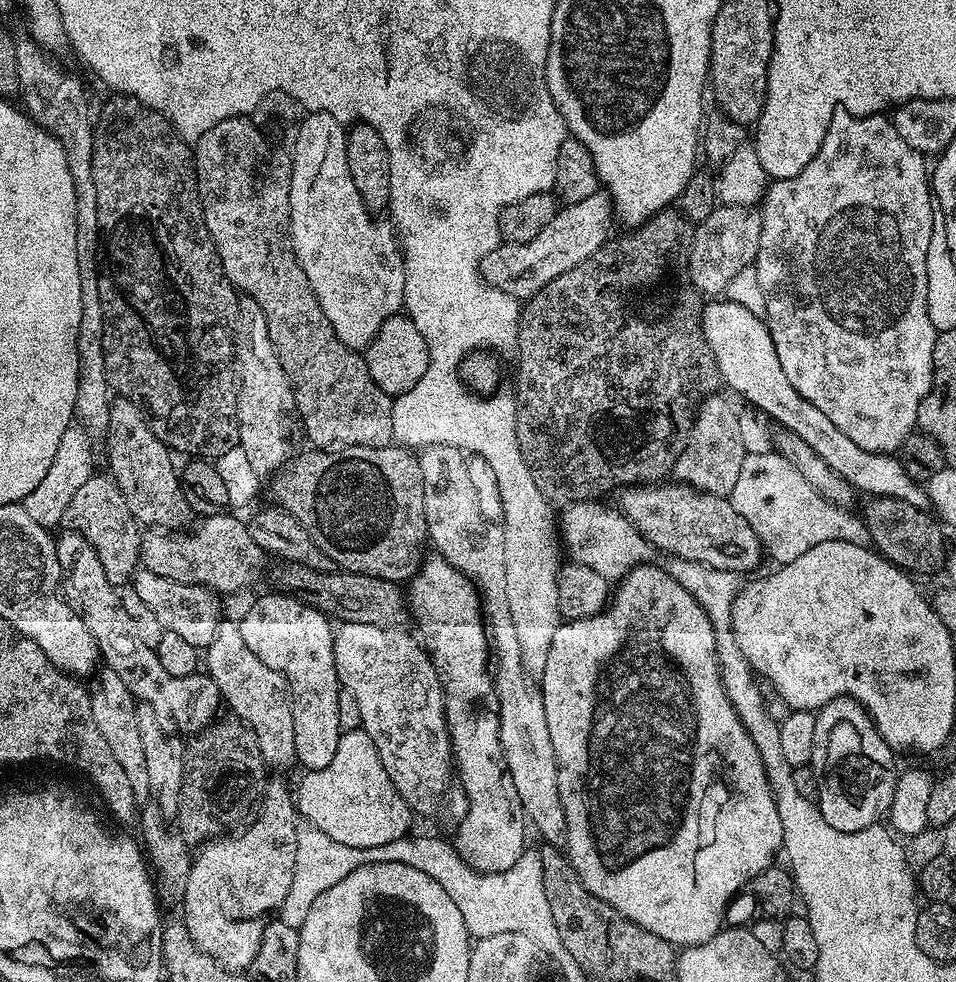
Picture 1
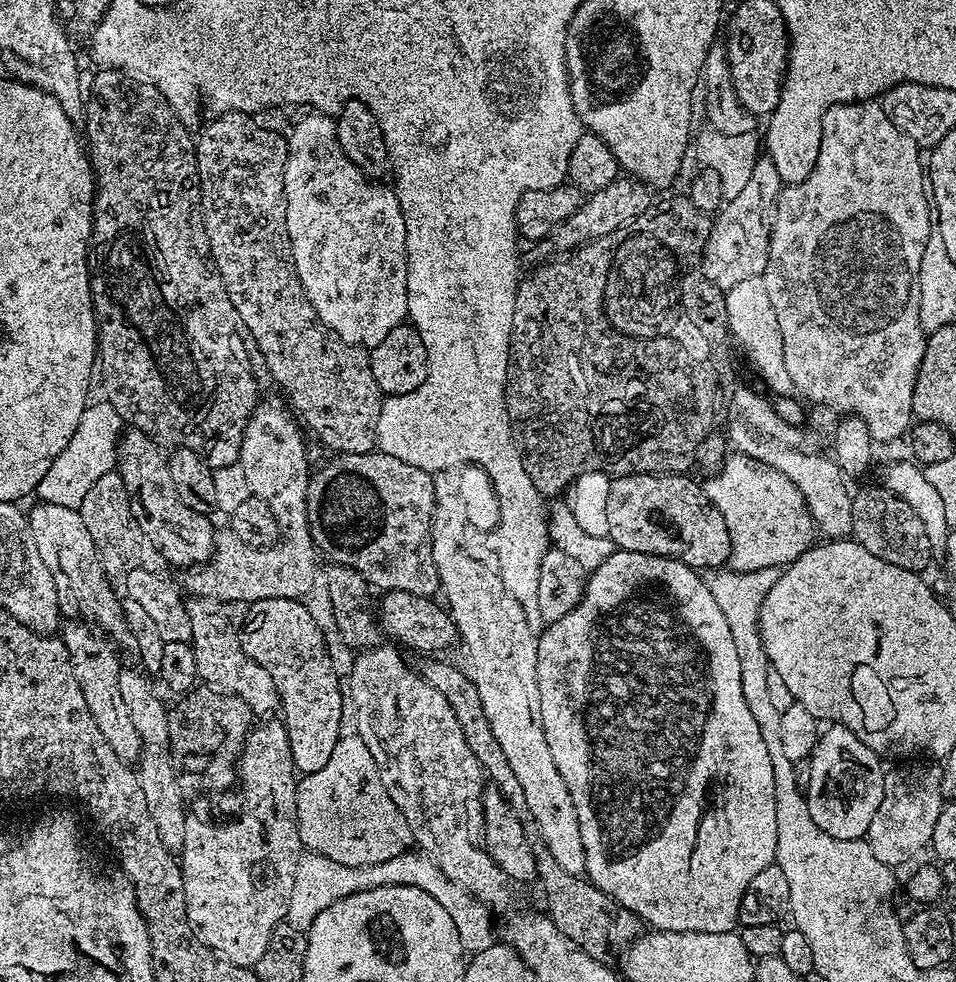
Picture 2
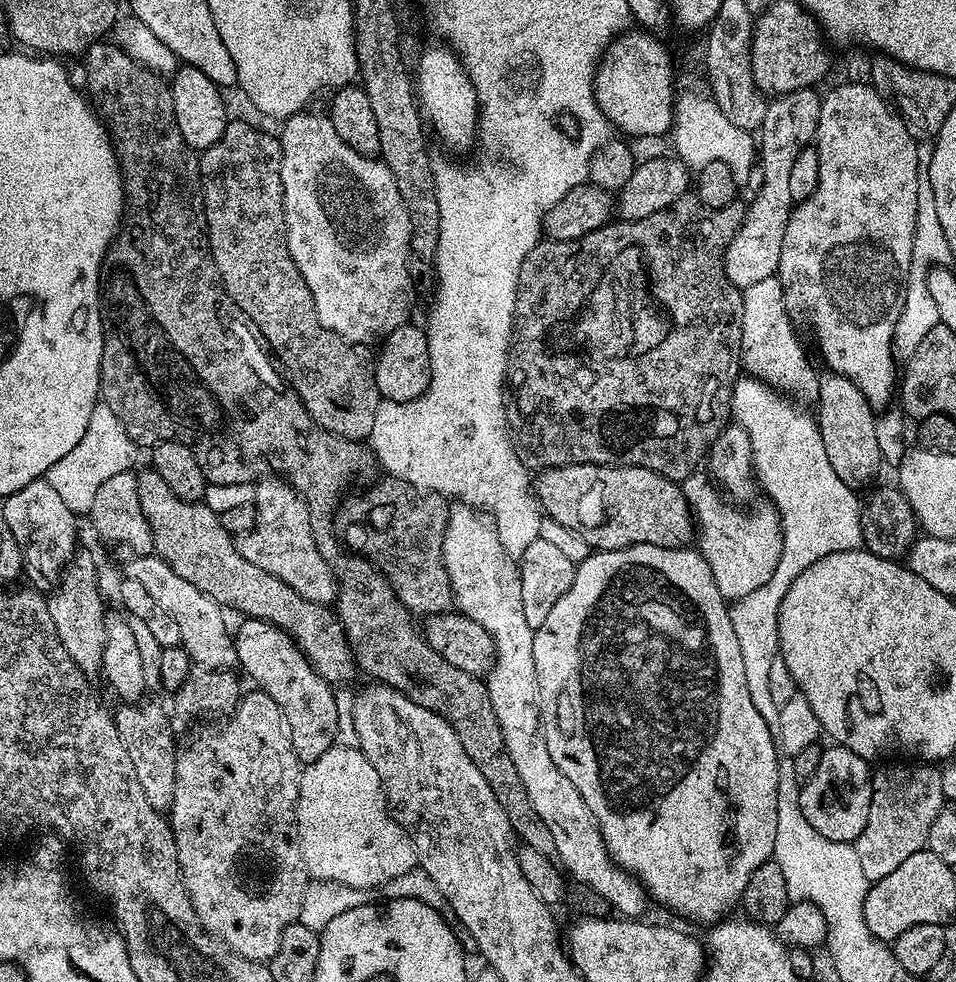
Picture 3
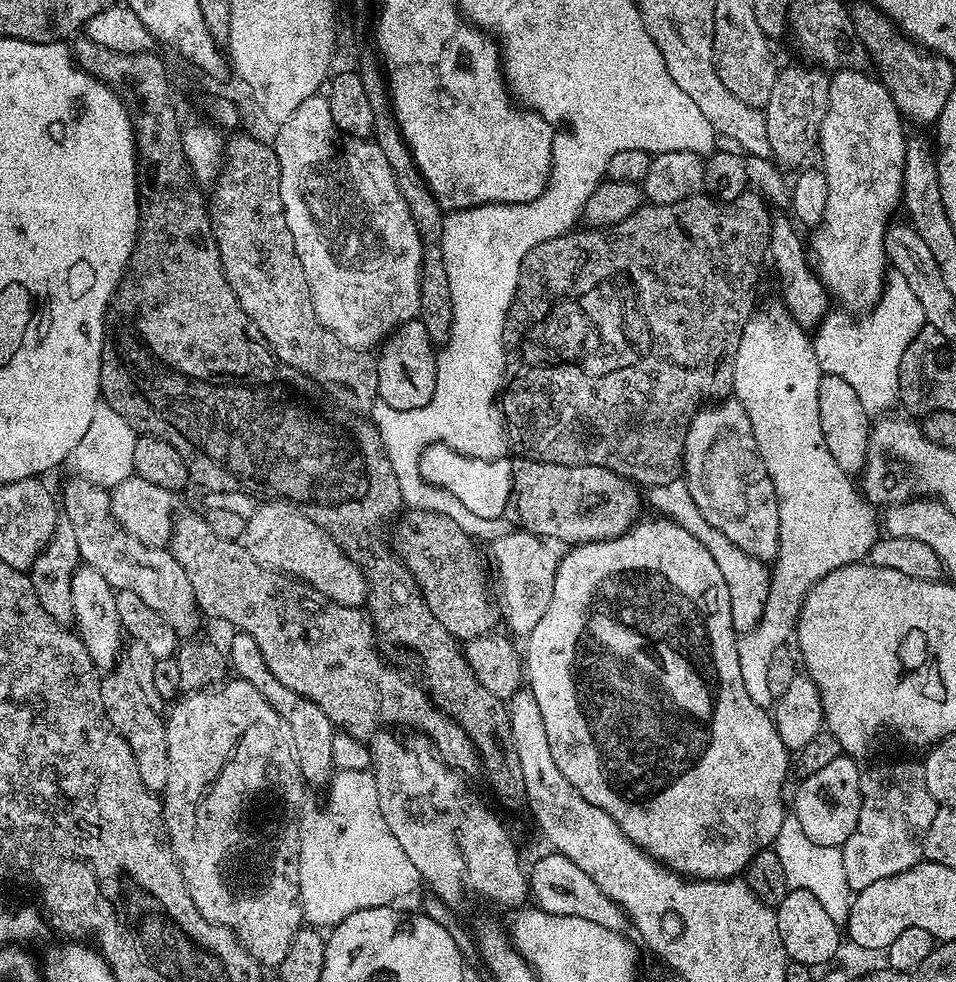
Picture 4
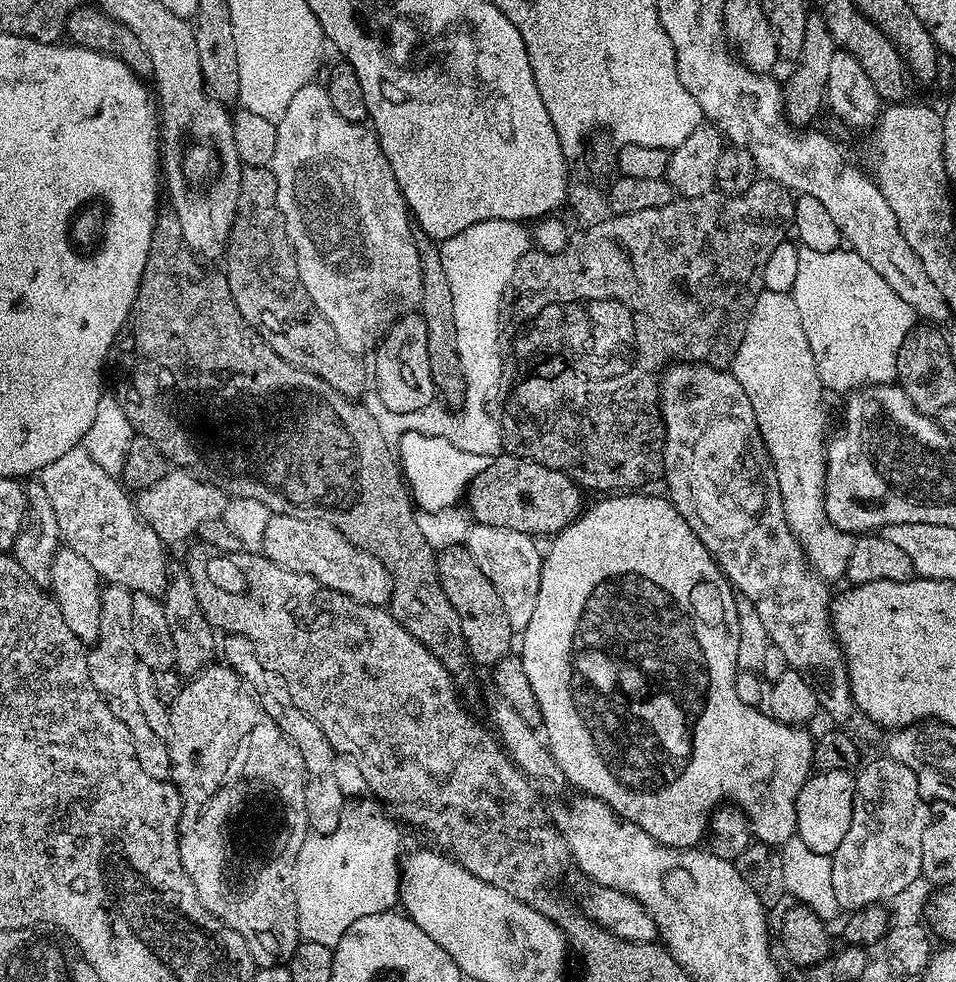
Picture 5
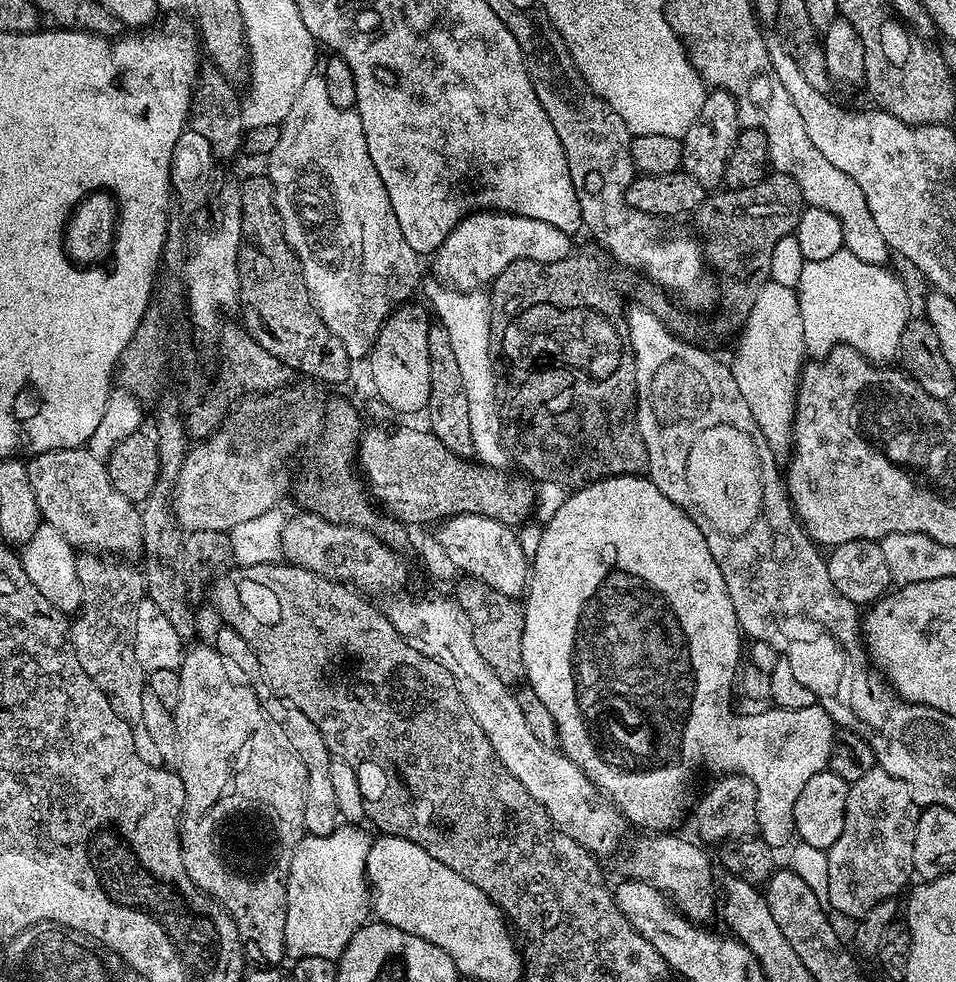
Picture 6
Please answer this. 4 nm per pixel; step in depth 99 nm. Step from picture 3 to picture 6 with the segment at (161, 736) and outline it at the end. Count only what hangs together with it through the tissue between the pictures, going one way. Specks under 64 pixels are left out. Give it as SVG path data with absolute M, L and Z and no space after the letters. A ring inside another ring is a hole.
M84 552L77 555L78 582L82 586L80 611L75 613L70 624L72 649L76 652L82 670L90 674L94 686L106 694L114 714L130 726L134 734L134 746L138 758L155 768L165 763L158 754L156 744L151 740L142 723L142 694L146 690L146 674L134 658L132 645L132 619L140 600L146 596L146 577L139 567L120 558L109 558L104 554Z

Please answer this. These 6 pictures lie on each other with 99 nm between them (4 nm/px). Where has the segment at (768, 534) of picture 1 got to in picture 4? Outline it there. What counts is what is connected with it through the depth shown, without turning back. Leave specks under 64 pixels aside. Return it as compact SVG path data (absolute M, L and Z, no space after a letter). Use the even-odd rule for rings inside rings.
M684 479L647 489L646 500L660 511L657 513L661 517L682 526L682 530L690 530L690 534L694 534L694 538L698 538L698 542L702 542L702 546L710 550L710 558L718 562L718 570L722 570L722 578L726 578L726 586L730 590L730 618L734 622L737 633L749 632L762 618L762 610L766 610L770 572L765 561L758 560L755 556L743 552L738 546L734 546L730 538L726 538L718 529L710 526L706 518L702 518L698 506L694 506L694 498L690 498L688 483Z

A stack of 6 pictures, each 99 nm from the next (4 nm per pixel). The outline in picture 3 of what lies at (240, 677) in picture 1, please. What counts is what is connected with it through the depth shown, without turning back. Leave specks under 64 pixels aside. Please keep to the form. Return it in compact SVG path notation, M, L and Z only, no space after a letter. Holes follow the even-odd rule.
M132 556L129 564L125 566L123 575L127 579L138 582L146 590L149 601L159 611L174 618L180 635L179 647L188 651L188 657L192 659L193 665L201 668L223 668L232 670L237 667L236 642L230 631L230 624L224 621L225 609L214 598L202 594L198 586L190 586L186 578L178 578L174 570L161 560L159 556Z

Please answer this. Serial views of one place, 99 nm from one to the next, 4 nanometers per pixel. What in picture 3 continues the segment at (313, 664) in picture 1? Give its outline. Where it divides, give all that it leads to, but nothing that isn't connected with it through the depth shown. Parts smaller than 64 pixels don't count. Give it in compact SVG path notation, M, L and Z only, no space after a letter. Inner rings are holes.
M244 618L239 622L241 624L234 628L237 665L244 667L245 674L259 691L270 694L270 698L278 702L278 710L282 710L286 726L290 726L290 738L301 765L313 764L334 747L342 725L333 685L312 669L311 662L288 633L264 620Z

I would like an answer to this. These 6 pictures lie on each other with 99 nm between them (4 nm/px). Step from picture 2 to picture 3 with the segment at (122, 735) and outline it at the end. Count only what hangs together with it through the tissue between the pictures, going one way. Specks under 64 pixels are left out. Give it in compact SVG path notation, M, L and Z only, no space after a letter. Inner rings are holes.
M84 550L77 551L68 561L62 575L64 577L56 593L47 597L50 619L54 621L54 630L58 630L62 646L66 646L66 654L74 658L78 670L82 670L89 678L99 677L102 672L102 650L106 646L106 607L100 597L100 584L96 581L96 560Z

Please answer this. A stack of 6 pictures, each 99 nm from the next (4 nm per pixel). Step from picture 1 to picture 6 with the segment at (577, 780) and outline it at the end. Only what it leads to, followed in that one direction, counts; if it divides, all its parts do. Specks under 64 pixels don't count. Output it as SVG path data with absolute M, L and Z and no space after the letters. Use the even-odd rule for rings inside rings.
M643 475L634 476L608 476L604 480L595 480L593 484L586 484L582 488L577 488L556 508L556 513L548 520L548 525L540 532L540 541L536 544L536 553L533 551L530 556L530 579L526 589L526 599L524 605L524 629L522 630L522 662L524 663L524 676L526 677L527 687L534 690L534 694L538 694L538 698L542 698L542 703L546 706L546 710L550 710L550 714L554 714L554 722L558 726L558 734L560 735L559 751L576 763L582 770L582 774L586 774L586 778L590 778L590 782L594 782L594 786L599 788L613 804L616 805L621 816L629 825L637 824L640 828L648 828L652 834L668 834L676 828L684 820L684 815L689 815L690 805L693 803L692 783L696 780L696 771L705 764L710 771L715 774L735 774L750 778L750 782L754 782L756 793L758 794L758 835L760 839L765 840L773 850L787 849L793 843L796 836L796 827L794 826L794 802L798 802L798 794L802 794L802 790L806 786L806 782L810 782L810 778L814 778L814 774L825 771L828 768L828 759L830 758L830 750L834 746L834 738L837 734L837 727L830 718L830 714L826 714L826 710L819 704L811 704L810 706L802 706L802 710L790 710L789 708L777 708L768 706L765 712L752 712L749 716L739 716L732 709L732 692L734 696L734 681L738 676L740 664L740 640L742 641L742 633L740 631L740 623L736 620L736 611L734 610L734 602L730 602L730 594L726 590L726 582L722 578L722 570L718 570L718 562L714 562L714 554L710 554L710 546L706 546L706 538L702 538L702 530L698 530L696 523L686 515L678 506L674 506L674 502L670 502L670 498L666 498L666 494L662 494L662 490L658 490L658 486L654 486L652 481Z

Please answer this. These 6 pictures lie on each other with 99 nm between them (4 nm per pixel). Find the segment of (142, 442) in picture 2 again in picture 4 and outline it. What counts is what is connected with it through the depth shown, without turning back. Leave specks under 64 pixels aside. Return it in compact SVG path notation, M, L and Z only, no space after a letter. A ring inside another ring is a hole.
M183 514L177 515L175 517L173 526L172 526L172 542L170 545L170 551L172 557L178 562L178 566L182 566L182 570L186 570L186 578L190 578L190 586L194 590L194 598L196 599L197 605L203 613L205 617L213 616L216 620L225 620L228 624L233 624L231 627L233 629L239 630L241 632L245 632L246 634L250 634L254 638L254 642L258 642L258 650L262 650L262 658L266 658L266 666L270 666L270 674L274 674L274 678L278 678L278 682L282 682L282 686L286 686L290 690L294 690L298 694L302 694L306 698L310 698L310 702L314 702L314 706L319 706L322 709L322 714L326 714L326 718L330 718L330 722L337 728L341 733L348 733L353 737L355 740L359 740L361 742L368 742L371 741L372 737L376 735L377 732L387 729L389 726L396 726L392 724L405 724L408 727L408 730L415 730L417 733L423 734L428 737L431 745L436 750L437 756L440 757L441 760L444 761L445 764L448 765L449 768L454 768L457 770L465 770L464 768L476 768L478 764L478 757L476 755L476 747L470 742L470 738L462 731L457 724L455 724L447 714L438 708L434 701L432 701L431 695L419 683L418 685L415 684L414 681L411 680L408 676L403 676L402 673L399 672L396 668L391 668L390 665L384 661L384 656L382 653L376 649L376 644L378 645L378 637L376 634L376 629L372 626L372 619L368 617L367 611L363 607L359 608L351 608L350 606L342 606L338 602L330 602L330 598L326 598L322 594L318 594L318 590L314 590L310 585L304 584L301 580L295 580L293 576L284 576L280 572L275 572L274 570L270 570L267 568L265 564L260 564L255 558L252 557L252 553L248 551L247 547L244 546L243 543L234 541L234 540L227 540L226 538L218 538L218 534L214 534L214 530L210 530L210 526L208 525L207 519L203 515L200 516L183 516Z

